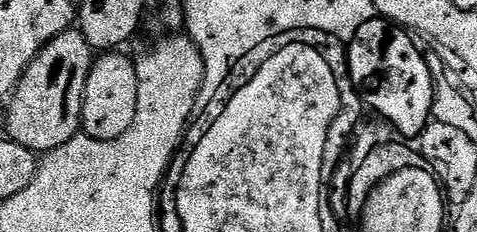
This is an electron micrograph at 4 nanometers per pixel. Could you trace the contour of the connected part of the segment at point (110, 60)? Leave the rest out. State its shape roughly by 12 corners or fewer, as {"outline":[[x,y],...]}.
{"outline":[[107,50],[85,82],[83,126],[121,138],[137,114],[132,57]]}

